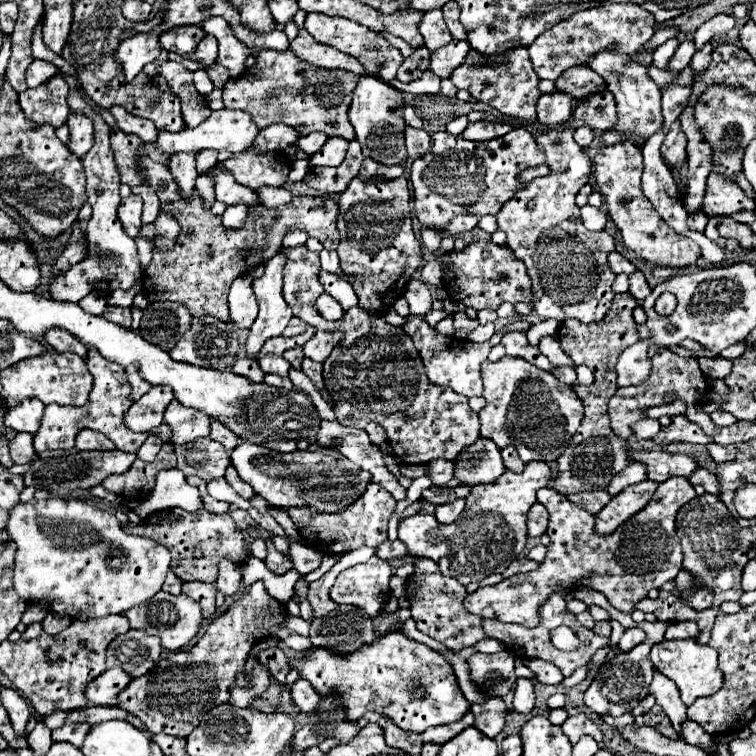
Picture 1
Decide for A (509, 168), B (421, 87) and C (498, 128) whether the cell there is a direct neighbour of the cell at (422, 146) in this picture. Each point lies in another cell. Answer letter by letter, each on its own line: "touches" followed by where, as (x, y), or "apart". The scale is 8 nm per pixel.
A: touches (427, 152)
B: apart
C: apart

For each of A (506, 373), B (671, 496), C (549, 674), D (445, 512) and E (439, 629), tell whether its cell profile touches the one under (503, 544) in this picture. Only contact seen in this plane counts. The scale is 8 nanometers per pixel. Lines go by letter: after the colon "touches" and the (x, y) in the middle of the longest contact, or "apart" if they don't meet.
A: touches (537, 460)
B: touches (539, 490)
C: apart
D: touches (455, 520)
E: touches (441, 572)

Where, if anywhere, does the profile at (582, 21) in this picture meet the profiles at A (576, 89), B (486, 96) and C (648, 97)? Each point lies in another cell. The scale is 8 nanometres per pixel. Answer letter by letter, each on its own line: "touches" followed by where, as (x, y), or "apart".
A: touches (568, 68)
B: touches (532, 63)
C: touches (610, 51)

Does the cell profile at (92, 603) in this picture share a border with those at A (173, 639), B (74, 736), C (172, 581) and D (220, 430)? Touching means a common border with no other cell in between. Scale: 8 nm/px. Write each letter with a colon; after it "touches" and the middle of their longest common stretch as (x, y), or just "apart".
A: touches (143, 602)
B: apart
C: touches (164, 579)
D: apart

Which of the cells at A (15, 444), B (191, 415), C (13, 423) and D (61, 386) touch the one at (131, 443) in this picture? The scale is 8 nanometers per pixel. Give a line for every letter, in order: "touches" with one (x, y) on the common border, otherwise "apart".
A: touches (33, 446)
B: touches (169, 429)
C: touches (40, 421)
D: touches (70, 405)

